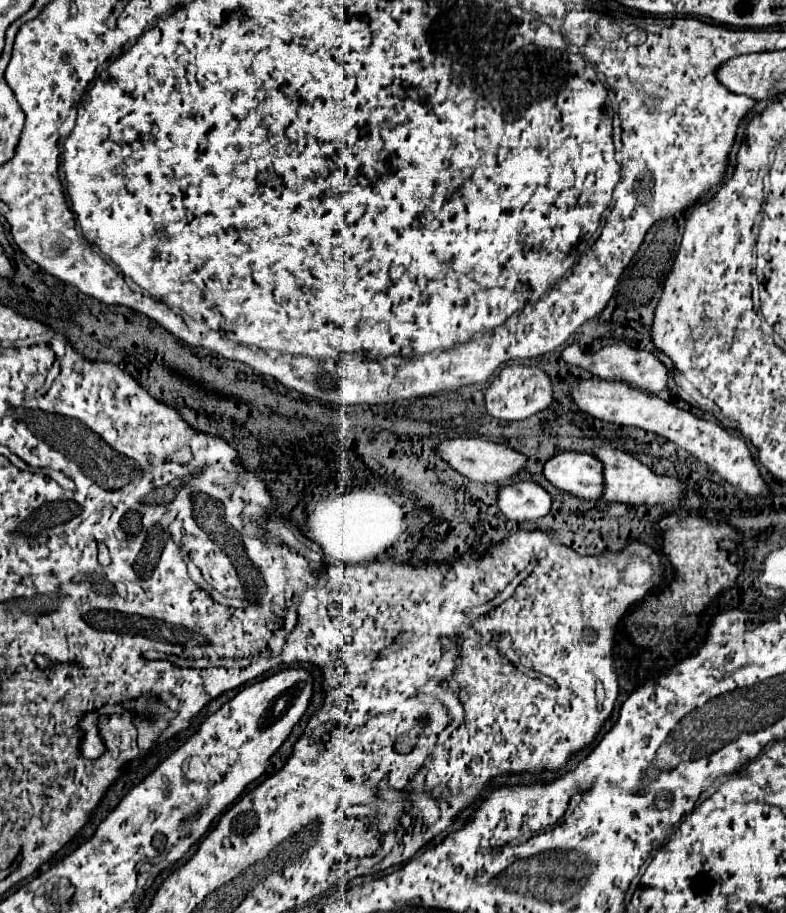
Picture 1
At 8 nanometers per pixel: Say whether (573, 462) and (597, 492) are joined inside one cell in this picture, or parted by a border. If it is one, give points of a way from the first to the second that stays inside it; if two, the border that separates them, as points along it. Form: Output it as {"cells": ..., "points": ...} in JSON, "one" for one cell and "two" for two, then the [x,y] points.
{"cells":"one","points":[[578,488]]}

